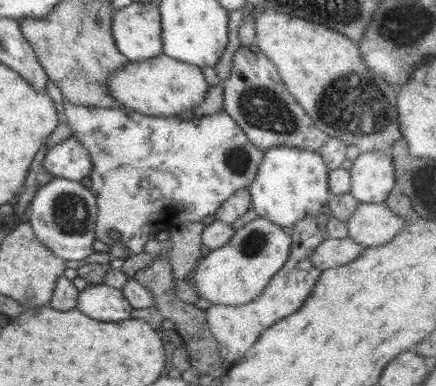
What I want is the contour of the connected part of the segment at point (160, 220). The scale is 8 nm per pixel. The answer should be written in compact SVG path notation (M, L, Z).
M63 100L64 116L66 117L68 126L71 128L71 137L77 138L83 144L87 154L89 154L92 162L92 172L89 178L92 179L90 191L96 197L97 219L95 222L96 238L108 246L112 246L116 240L120 240L130 251L130 255L137 255L144 249L144 245L148 240L152 240L156 235L163 231L169 231L172 227L178 227L183 222L200 222L204 217L213 215L218 207L222 205L234 192L239 189L248 188L258 174L258 166L262 164L264 151L256 148L254 144L248 140L246 133L231 119L231 116L224 110L214 115L205 115L202 117L194 116L191 120L182 121L176 116L160 117L146 116L140 114L130 108L102 108L87 107L86 105L76 105Z

